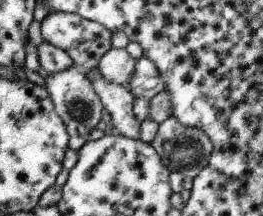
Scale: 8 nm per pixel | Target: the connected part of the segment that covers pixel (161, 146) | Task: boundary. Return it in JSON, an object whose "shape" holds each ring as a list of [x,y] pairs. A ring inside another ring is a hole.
{"shape":[[[174,116],[159,125],[151,145],[162,164],[170,172],[196,177],[208,165],[212,155],[212,143],[208,135],[200,129],[184,127]]]}

